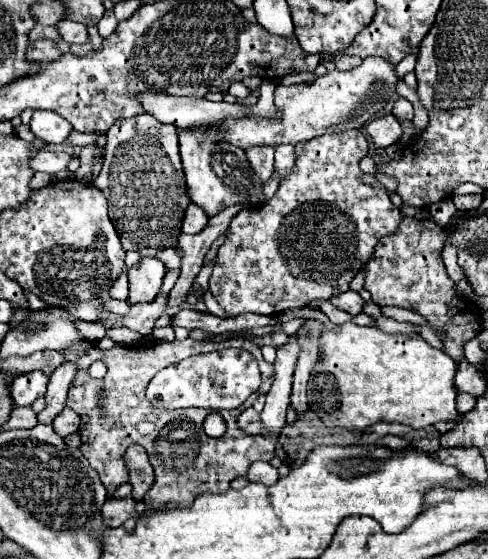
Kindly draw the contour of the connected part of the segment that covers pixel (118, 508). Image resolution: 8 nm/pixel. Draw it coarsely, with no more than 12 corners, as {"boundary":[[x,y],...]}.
{"boundary":[[106,499],[104,521],[120,527],[128,519],[138,519],[136,501]]}

